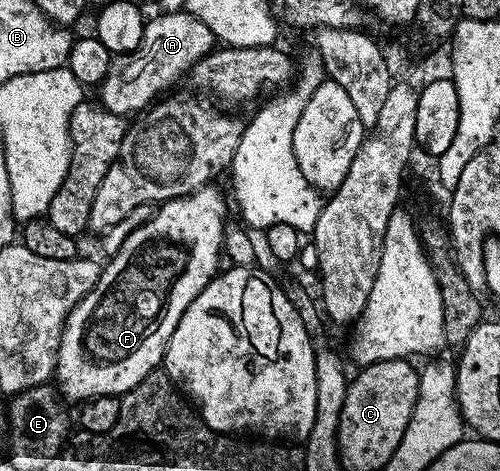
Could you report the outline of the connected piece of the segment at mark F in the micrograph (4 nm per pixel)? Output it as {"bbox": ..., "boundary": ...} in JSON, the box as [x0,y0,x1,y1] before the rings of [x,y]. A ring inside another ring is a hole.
{"bbox":[54,185,228,401],"boundary":[[[204,185],[198,191],[191,192],[190,195],[183,195],[179,199],[168,199],[152,214],[149,221],[145,221],[137,229],[133,229],[133,233],[129,233],[129,237],[125,237],[125,245],[121,245],[121,249],[113,252],[108,258],[111,260],[105,263],[105,266],[100,270],[97,285],[93,285],[91,292],[67,314],[67,320],[61,333],[61,345],[59,346],[59,356],[55,362],[54,373],[54,378],[59,379],[59,383],[57,382],[58,390],[64,396],[67,394],[69,398],[79,399],[78,401],[94,399],[96,395],[119,397],[124,391],[132,391],[147,374],[162,364],[163,352],[167,349],[169,337],[173,333],[173,329],[177,329],[185,309],[189,309],[189,305],[195,300],[197,293],[201,293],[201,289],[205,289],[205,285],[209,285],[220,270],[219,255],[221,259],[221,252],[225,247],[225,224],[228,222],[226,219],[227,203],[223,200],[222,193],[215,188],[215,185]]]}

